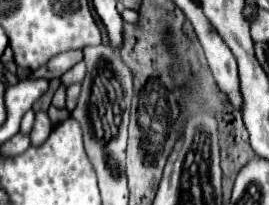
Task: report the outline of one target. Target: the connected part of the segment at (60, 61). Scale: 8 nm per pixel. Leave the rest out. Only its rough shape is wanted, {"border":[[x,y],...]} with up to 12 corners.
{"border":[[82,49],[56,55],[30,77],[62,77],[82,61]]}

